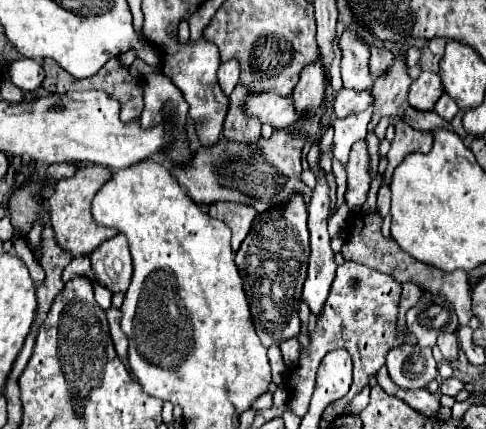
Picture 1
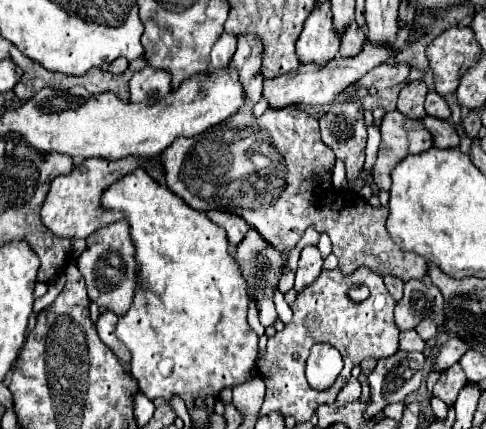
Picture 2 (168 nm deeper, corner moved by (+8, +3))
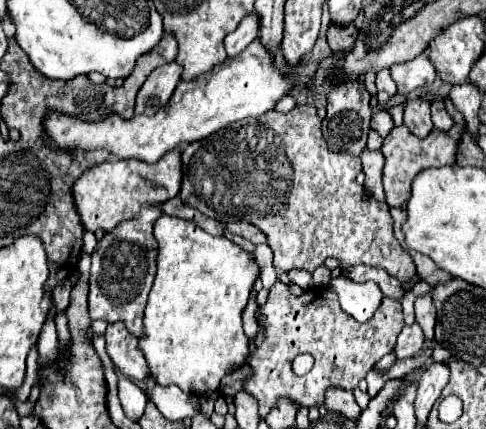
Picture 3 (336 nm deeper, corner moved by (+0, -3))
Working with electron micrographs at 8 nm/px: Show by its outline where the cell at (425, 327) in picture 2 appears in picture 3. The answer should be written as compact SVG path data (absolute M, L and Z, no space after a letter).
M424 294L416 300L416 322L420 324L426 340L434 340L434 326L436 326L436 308L432 304L432 296Z

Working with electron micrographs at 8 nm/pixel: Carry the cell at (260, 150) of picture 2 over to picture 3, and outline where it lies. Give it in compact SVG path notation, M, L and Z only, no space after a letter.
M304 104L294 106L288 114L270 110L260 118L244 118L200 140L200 162L198 142L188 144L182 150L182 188L178 196L184 204L222 224L234 220L250 222L260 228L274 250L274 266L284 272L292 268L312 272L322 266L328 256L334 256L348 270L358 264L366 264L386 270L402 284L412 282L418 272L410 254L406 254L394 236L394 220L388 212L388 204L376 202L368 196L364 186L356 182L356 168L362 168L360 158L328 150L320 124L322 120L316 114L316 106Z

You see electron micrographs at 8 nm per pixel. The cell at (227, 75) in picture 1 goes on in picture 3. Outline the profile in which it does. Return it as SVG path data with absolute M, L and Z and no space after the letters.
M252 12L240 22L240 26L234 32L230 32L224 38L224 48L228 58L234 58L236 54L240 54L252 40L256 40L256 36L258 36L258 18Z

